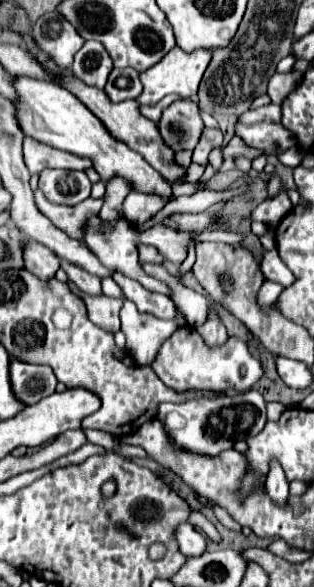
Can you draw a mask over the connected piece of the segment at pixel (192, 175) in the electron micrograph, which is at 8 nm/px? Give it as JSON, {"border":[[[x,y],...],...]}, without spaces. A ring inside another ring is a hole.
{"border":[[[192,162],[187,169],[185,178],[179,180],[178,183],[196,182],[198,181],[203,173],[205,172],[206,166]]]}

